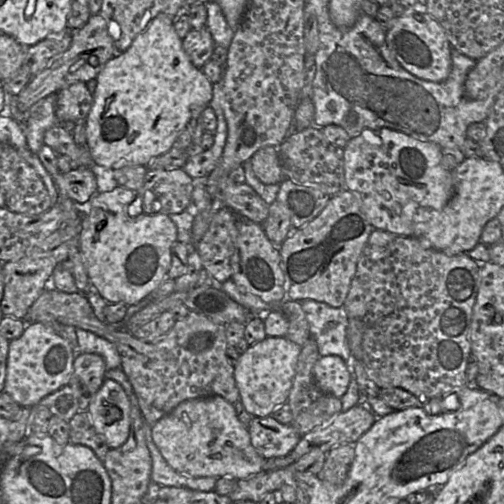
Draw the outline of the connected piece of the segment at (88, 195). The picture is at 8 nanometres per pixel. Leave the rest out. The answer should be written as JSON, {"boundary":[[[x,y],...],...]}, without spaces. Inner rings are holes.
{"boundary":[[[76,167],[58,178],[59,194],[66,194],[77,203],[90,201],[98,193],[96,175],[90,168]]]}

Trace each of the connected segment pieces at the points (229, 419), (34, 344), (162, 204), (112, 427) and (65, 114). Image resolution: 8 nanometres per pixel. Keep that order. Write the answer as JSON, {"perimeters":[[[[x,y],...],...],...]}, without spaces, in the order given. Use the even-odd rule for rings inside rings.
{"perimeters":[[[[217,395],[182,401],[152,426],[152,438],[172,468],[191,477],[245,479],[262,472],[266,461],[251,444],[234,405]]],[[[28,322],[23,334],[9,341],[4,391],[21,407],[33,407],[65,385],[76,353],[62,336],[41,322]]],[[[183,168],[148,169],[143,185],[155,196],[151,214],[181,213],[192,202],[193,179]]],[[[105,379],[89,403],[91,423],[110,449],[121,446],[129,436],[131,403],[123,387]]],[[[76,82],[56,93],[55,114],[58,123],[86,119],[93,105],[93,95],[85,82]]]]}

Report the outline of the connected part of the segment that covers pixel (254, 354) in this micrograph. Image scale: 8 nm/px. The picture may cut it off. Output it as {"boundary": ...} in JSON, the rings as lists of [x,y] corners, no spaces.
{"boundary":[[[267,336],[240,354],[234,364],[234,379],[239,401],[248,413],[256,417],[270,416],[274,409],[287,403],[301,349],[286,337]]]}

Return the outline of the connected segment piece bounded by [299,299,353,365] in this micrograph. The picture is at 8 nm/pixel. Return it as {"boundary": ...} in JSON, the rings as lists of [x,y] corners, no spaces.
{"boundary":[[[312,299],[299,302],[309,324],[310,338],[316,341],[320,356],[336,355],[351,365],[348,316],[343,306],[336,308]]]}

